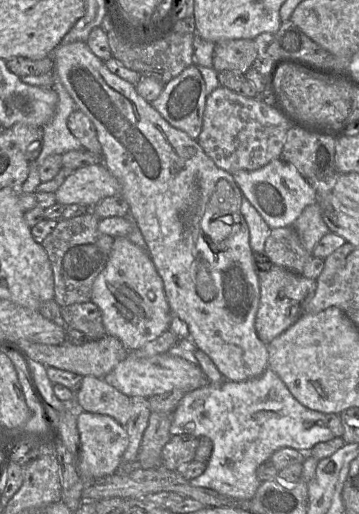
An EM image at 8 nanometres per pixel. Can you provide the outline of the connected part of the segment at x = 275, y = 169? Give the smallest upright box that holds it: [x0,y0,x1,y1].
[233,159,317,229]

